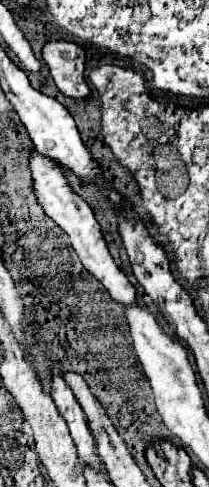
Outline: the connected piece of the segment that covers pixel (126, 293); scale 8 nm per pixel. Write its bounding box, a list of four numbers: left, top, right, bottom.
[29,151,137,305]

